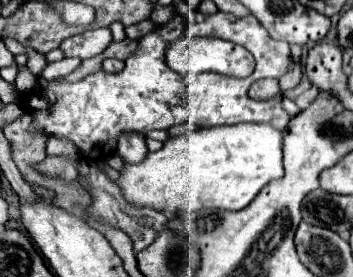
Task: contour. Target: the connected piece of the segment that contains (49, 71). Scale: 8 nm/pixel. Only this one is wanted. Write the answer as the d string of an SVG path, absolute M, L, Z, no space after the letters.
M62 58L62 60L58 60L58 62L48 62L40 76L42 76L44 80L62 78L62 76L70 74L70 72L76 68L76 64L78 64L78 62L80 62L78 58Z

